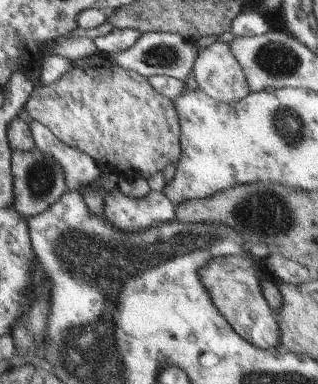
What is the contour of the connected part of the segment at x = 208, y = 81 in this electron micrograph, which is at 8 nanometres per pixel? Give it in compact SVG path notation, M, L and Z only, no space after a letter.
M216 41L197 51L191 74L199 90L217 101L232 105L250 94L248 76L228 43Z

